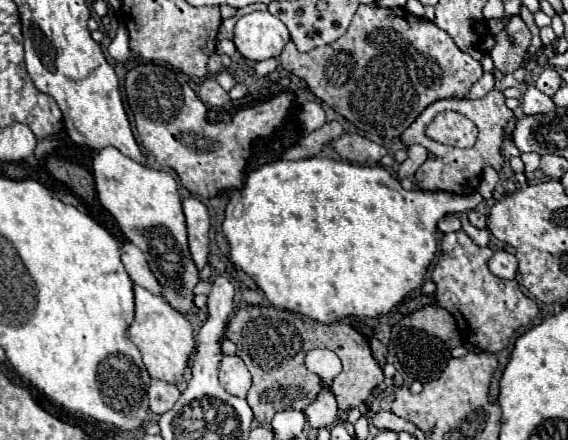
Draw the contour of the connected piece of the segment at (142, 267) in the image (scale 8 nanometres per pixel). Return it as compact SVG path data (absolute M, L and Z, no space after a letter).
M123 243L123 245L121 245L121 261L123 261L129 277L131 277L137 285L149 289L149 291L155 293L155 295L161 295L161 287L159 287L157 279L153 277L153 273L151 273L151 269L149 269L147 259L143 257L141 249L137 249L133 243Z

